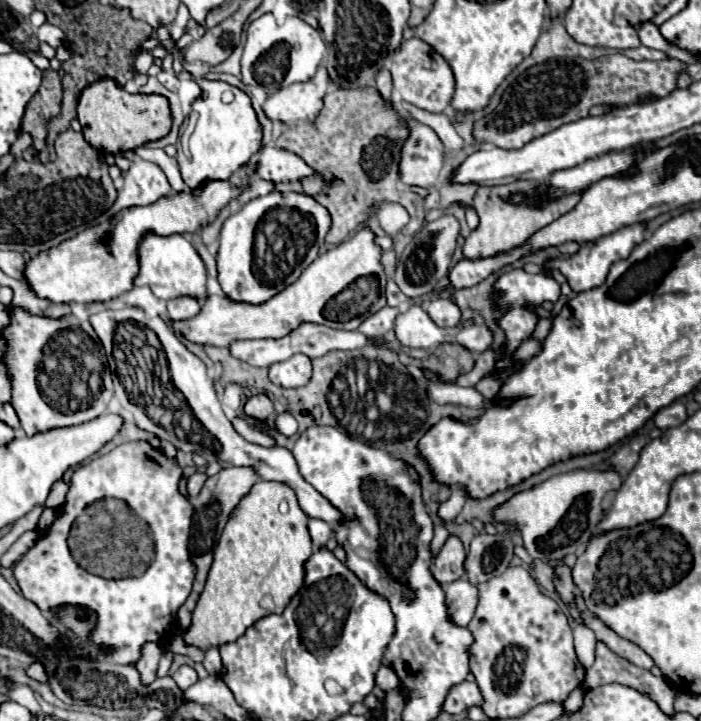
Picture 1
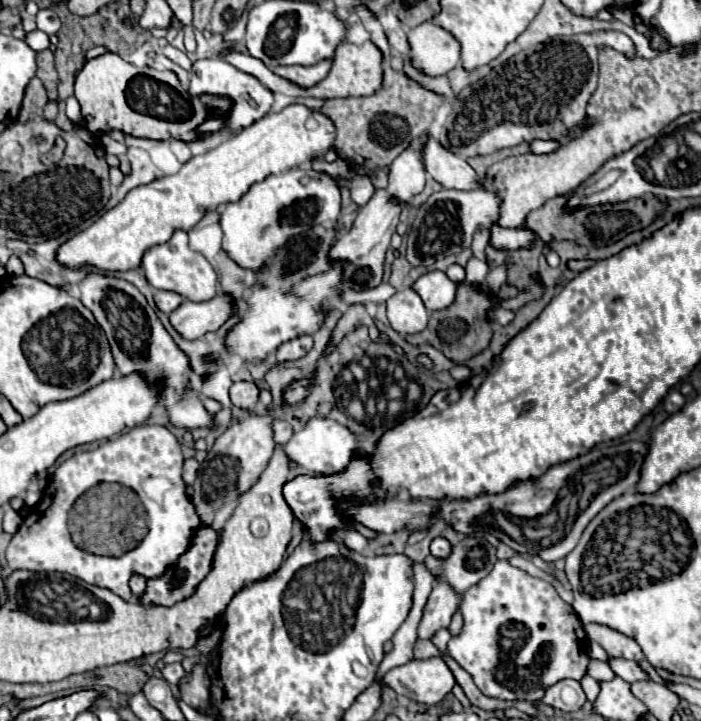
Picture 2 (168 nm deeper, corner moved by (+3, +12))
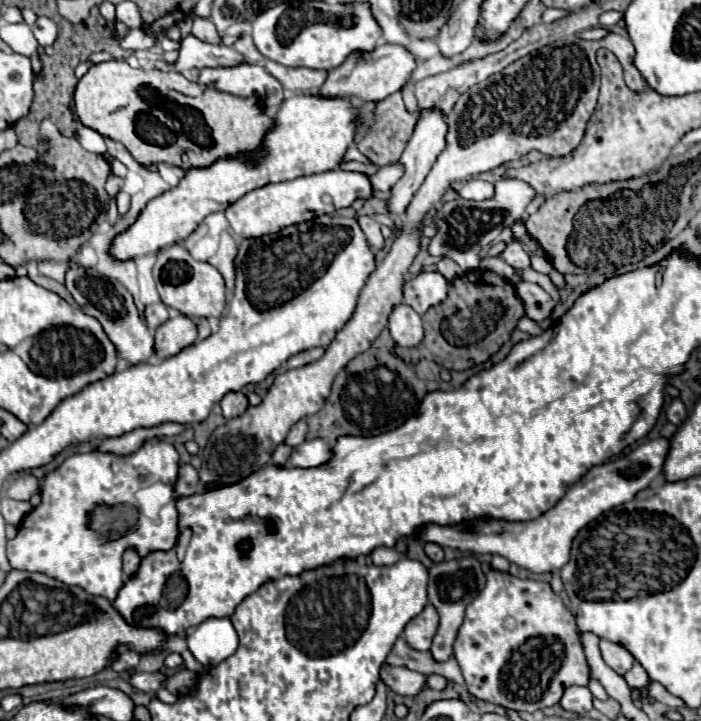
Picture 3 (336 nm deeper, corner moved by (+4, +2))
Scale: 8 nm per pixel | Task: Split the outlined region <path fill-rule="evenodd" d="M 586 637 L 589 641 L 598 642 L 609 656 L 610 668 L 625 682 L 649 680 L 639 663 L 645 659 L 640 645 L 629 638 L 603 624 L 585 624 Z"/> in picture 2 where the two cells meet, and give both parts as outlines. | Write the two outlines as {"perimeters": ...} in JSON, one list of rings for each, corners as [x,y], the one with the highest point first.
{"perimeters":[[[[585,624],[583,628],[588,640],[598,642],[609,658],[632,660],[637,663],[645,659],[640,645],[633,638],[603,624]]],[[[609,658],[610,668],[625,682],[637,682],[637,680],[649,680],[647,674],[641,669],[639,663],[632,660]]]]}

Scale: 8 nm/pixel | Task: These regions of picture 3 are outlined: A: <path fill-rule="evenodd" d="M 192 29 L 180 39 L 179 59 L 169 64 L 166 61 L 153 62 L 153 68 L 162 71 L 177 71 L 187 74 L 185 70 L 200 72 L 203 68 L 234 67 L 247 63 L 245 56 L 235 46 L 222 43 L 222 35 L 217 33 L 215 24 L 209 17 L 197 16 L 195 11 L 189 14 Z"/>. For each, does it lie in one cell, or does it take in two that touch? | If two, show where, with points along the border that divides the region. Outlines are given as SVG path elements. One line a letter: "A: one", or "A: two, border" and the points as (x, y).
A: two, border (189, 33), (209, 43), (221, 43)

